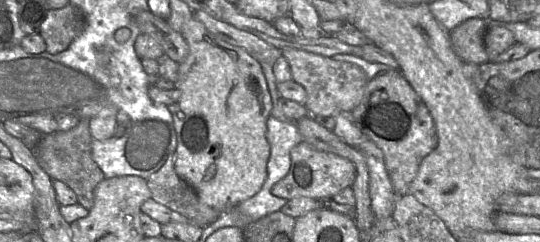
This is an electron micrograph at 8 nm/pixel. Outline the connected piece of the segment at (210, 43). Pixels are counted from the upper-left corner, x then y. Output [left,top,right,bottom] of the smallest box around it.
[167,16,273,211]

